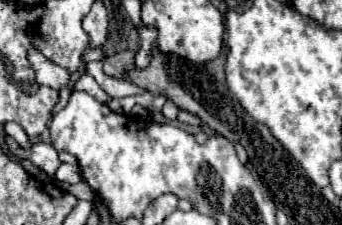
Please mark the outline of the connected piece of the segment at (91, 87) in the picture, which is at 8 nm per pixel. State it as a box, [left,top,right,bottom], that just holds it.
[73,74,111,102]

